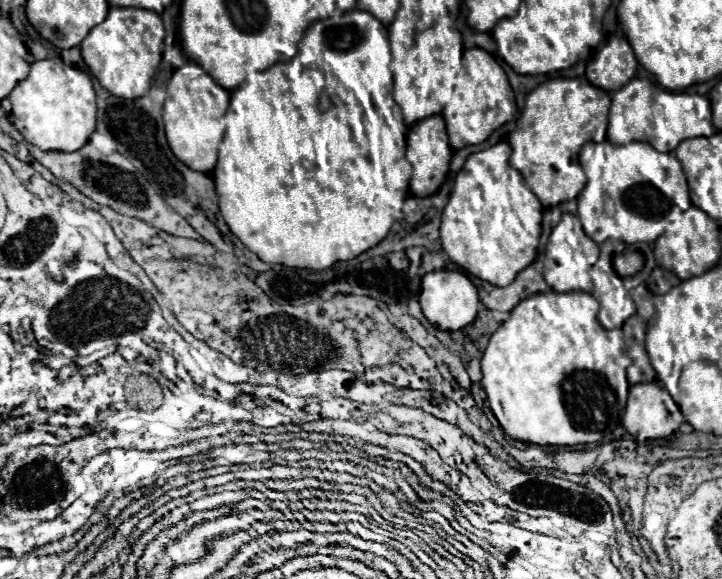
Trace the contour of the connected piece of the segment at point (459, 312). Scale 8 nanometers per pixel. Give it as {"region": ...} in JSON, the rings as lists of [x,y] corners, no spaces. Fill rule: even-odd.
{"region":[[[432,271],[426,273],[422,279],[422,293],[420,293],[420,305],[422,305],[422,313],[424,317],[440,329],[448,329],[448,331],[456,331],[466,327],[468,323],[472,323],[472,319],[478,313],[478,289],[476,285],[470,281],[467,274],[461,271]]]}

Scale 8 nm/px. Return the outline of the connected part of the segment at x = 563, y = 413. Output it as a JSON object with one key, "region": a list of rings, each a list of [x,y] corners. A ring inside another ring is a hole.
{"region":[[[570,291],[570,293],[536,293],[524,301],[520,301],[512,311],[510,311],[510,319],[504,321],[498,331],[490,337],[490,343],[482,355],[482,387],[488,395],[488,403],[490,409],[494,411],[498,423],[502,425],[502,429],[506,431],[506,435],[510,435],[516,441],[524,441],[524,443],[534,443],[534,445],[578,445],[578,443],[598,443],[602,441],[602,437],[606,433],[610,433],[614,427],[620,425],[622,415],[624,415],[624,403],[628,397],[628,379],[626,379],[626,367],[630,365],[630,357],[626,355],[626,345],[624,345],[624,337],[620,329],[604,329],[598,323],[598,311],[600,311],[600,303],[584,291]],[[568,375],[568,407],[564,403],[564,381]]]}

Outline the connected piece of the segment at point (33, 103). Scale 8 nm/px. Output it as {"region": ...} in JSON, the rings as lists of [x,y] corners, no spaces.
{"region":[[[60,57],[34,61],[26,81],[18,83],[10,93],[11,117],[14,127],[24,139],[42,151],[78,151],[96,129],[96,95],[90,77],[68,67]]]}

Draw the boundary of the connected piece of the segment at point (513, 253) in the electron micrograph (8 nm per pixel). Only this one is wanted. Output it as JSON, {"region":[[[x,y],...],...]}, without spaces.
{"region":[[[502,141],[466,159],[456,175],[456,185],[442,211],[440,225],[442,249],[450,261],[498,287],[512,283],[512,279],[536,259],[542,231],[542,205],[528,189],[520,171],[508,163],[510,153],[510,145]]]}

